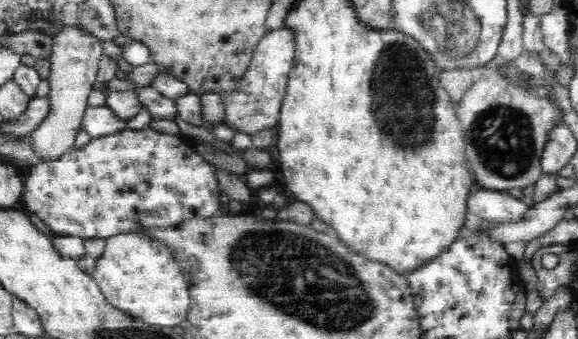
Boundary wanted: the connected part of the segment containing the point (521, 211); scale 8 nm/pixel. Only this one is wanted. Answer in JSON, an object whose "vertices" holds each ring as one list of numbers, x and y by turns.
{"vertices":[[476,188,468,198,467,210,469,213,478,215,482,219,496,221,502,224,503,222,519,222,524,218,527,218,527,212,533,210,533,205,534,204,529,205,529,203,525,202,523,198,518,199,513,197,508,191,492,191]]}

